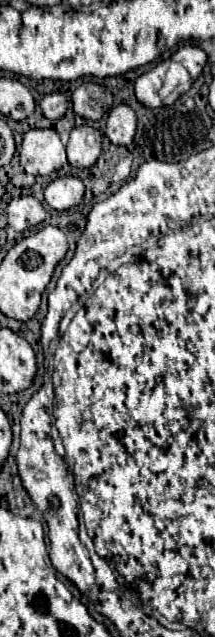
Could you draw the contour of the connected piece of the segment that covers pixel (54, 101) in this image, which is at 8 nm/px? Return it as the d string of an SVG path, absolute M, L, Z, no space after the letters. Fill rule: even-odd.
M51 93L41 99L41 111L47 119L61 119L67 111L67 99L61 93Z

